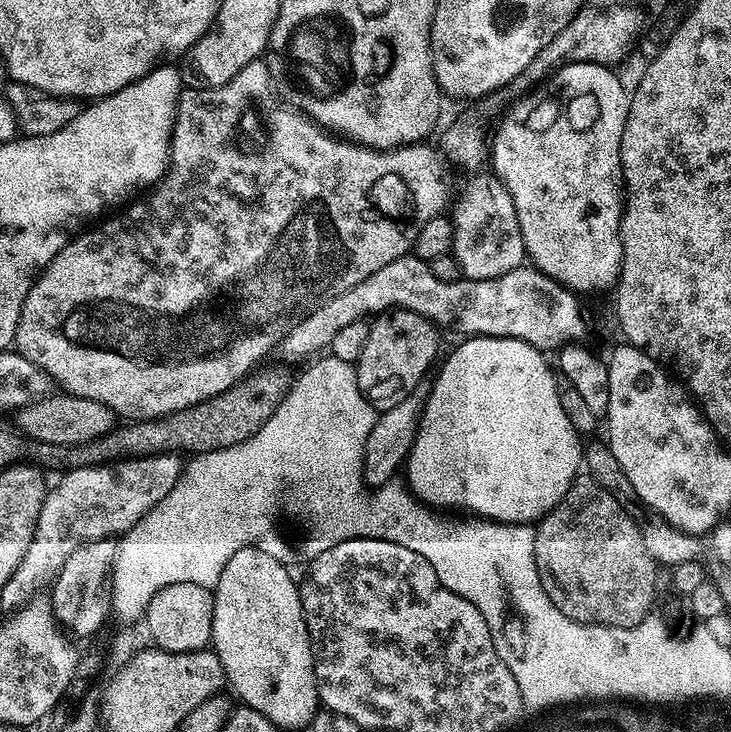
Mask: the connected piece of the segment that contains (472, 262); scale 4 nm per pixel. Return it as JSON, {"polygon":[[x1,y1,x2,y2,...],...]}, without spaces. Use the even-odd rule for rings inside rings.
{"polygon":[[495,175,480,176,469,186,462,200,451,209,454,226,455,256,461,273,470,280,498,278,510,274,510,270,525,263,526,253,522,242,522,230,518,226,518,214,506,186]]}

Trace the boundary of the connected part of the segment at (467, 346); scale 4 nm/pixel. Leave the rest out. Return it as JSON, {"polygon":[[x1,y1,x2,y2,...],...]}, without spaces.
{"polygon":[[470,336,461,339,459,342,461,344,445,358,444,365,442,365,442,360,442,363,439,365,439,368,441,367,440,373,437,374,436,381,432,384,432,389,430,389,429,392,426,392,424,407,416,425,416,437,412,442,412,451,409,452,406,459,406,472,408,468,408,480,406,479,407,487,421,504,431,506,436,510,440,510,438,508,469,508,470,511,477,512,477,514,480,515,477,517,498,524,532,524,533,522,539,522,550,510,554,510,554,506,558,506,558,502,566,494,566,490,570,490,570,486,576,481,577,475,582,468,582,445,580,446,582,437,580,433,574,430,574,426,570,426,570,418,566,418,566,410,562,410,562,402,560,401,562,388,561,385,556,385,556,380,558,381,557,373,554,371,553,365,551,368,551,366,544,361,545,353,541,351,541,349,530,346,521,340,515,340,514,338,498,338,497,336]]}

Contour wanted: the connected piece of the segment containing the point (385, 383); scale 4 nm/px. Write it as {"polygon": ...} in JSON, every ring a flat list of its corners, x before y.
{"polygon":[[401,308,381,312,369,323,366,346,362,346,362,354,354,367,358,386,377,413,398,406,398,402,421,387,420,379,427,374,432,363,437,363,436,335,438,329,431,320]]}

